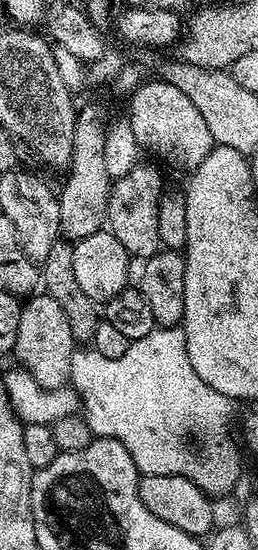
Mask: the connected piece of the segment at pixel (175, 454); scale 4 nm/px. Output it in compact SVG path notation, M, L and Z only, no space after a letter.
M184 327L153 328L151 334L130 340L127 354L119 358L107 358L92 346L78 347L71 358L69 379L83 401L83 415L94 437L123 442L141 476L182 476L195 482L195 486L199 486L199 490L203 490L210 498L225 496L236 486L241 476L242 449L239 444L237 449L233 432L229 429L229 415L235 408L235 402L227 398L227 394L211 390L211 386L207 386L207 382L195 374L195 366L191 366L191 358L187 358Z

